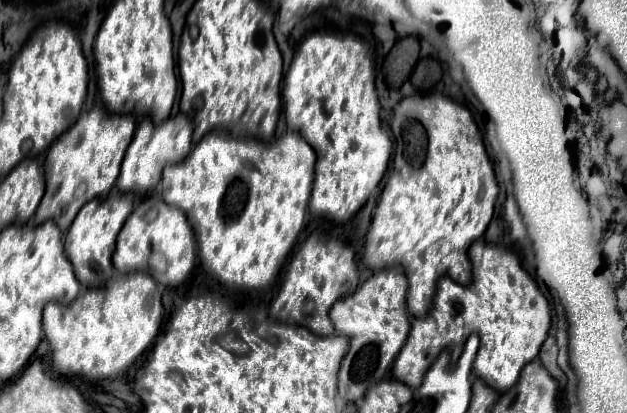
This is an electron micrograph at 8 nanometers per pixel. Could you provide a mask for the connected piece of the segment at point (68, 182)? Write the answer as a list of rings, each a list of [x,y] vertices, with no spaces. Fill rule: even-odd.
[[[103,107],[83,111],[79,121],[71,127],[71,133],[63,133],[63,137],[59,137],[59,141],[47,151],[43,163],[45,195],[35,213],[35,225],[55,221],[61,231],[67,231],[85,203],[95,197],[107,197],[121,171],[121,161],[133,133],[133,117],[115,117],[115,113],[107,113]]]

